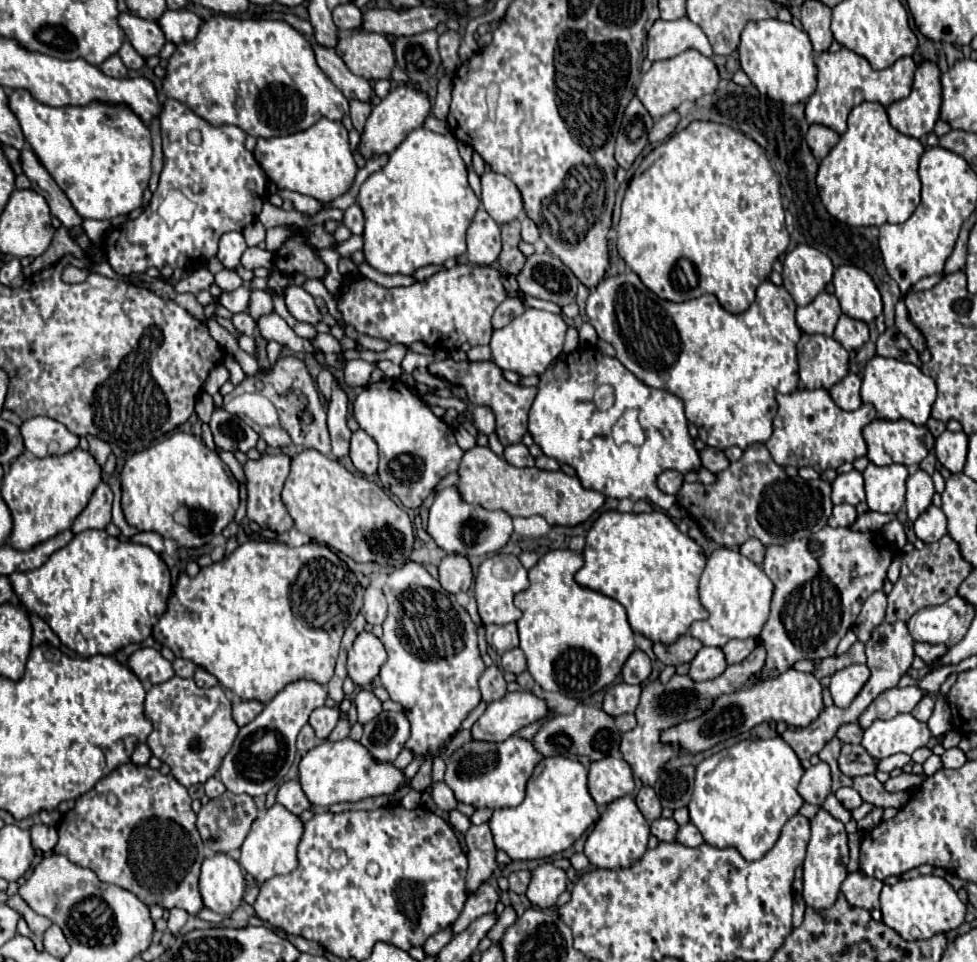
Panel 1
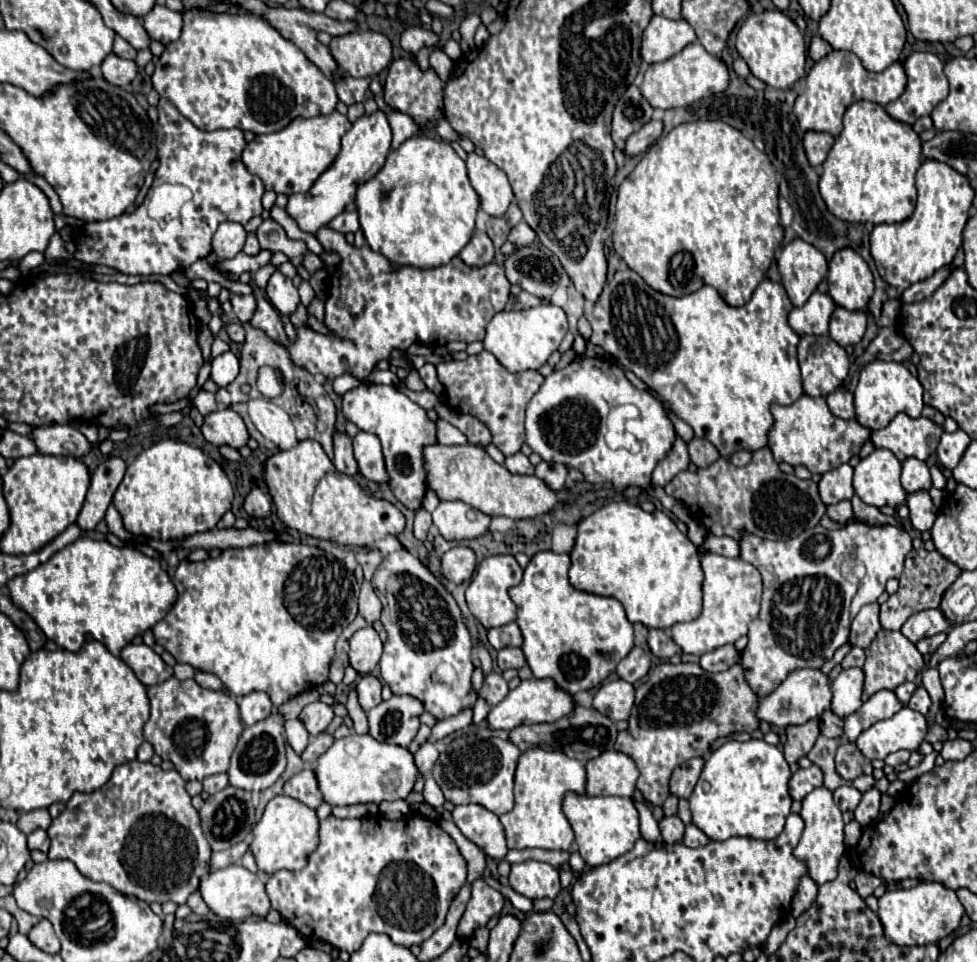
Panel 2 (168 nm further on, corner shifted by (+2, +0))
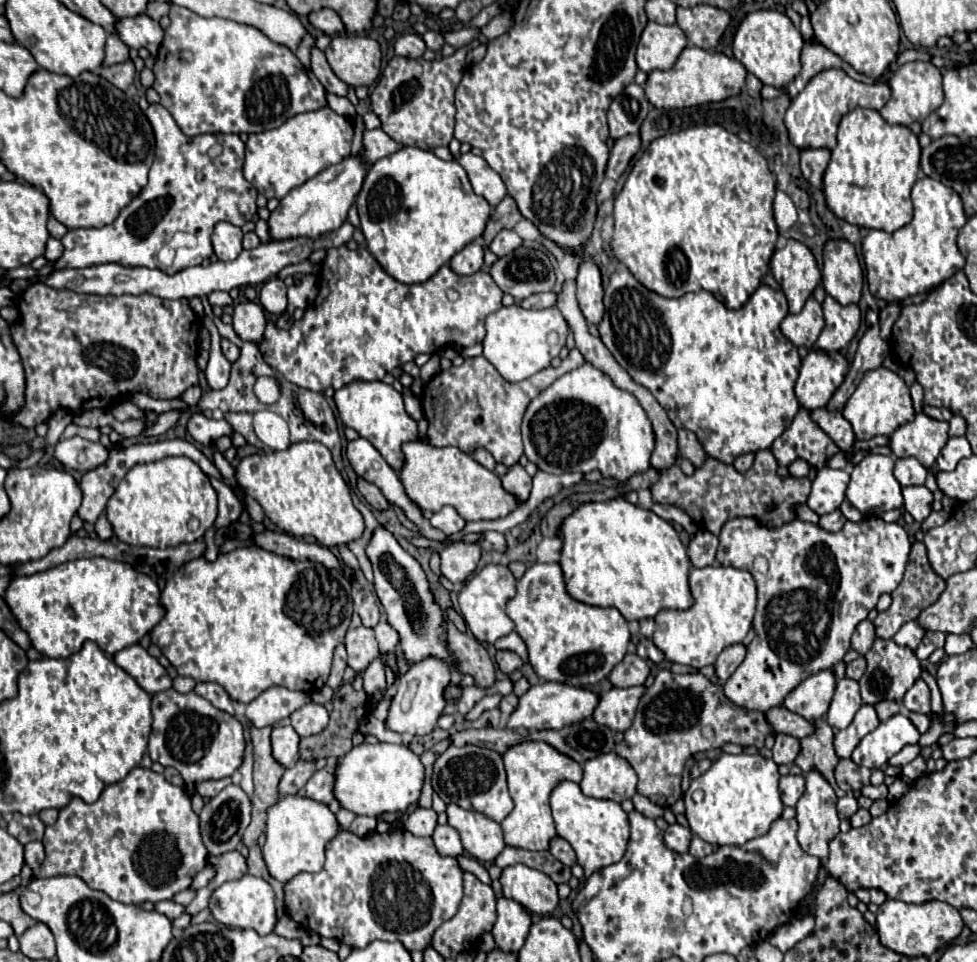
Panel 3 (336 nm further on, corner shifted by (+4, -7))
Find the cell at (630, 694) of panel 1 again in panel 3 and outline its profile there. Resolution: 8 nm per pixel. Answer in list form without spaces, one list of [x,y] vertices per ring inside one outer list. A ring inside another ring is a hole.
[[[645,686],[635,688],[611,688],[599,696],[593,720],[601,726],[607,726],[615,732],[625,732],[631,726],[639,698],[643,696]]]

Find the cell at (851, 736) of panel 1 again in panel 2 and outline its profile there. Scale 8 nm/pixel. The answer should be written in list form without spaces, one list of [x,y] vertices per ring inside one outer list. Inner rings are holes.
[[[827,709],[827,711],[819,717],[819,721],[821,721],[819,729],[821,729],[821,733],[823,733],[825,737],[841,737],[841,735],[843,735],[843,719],[839,719],[837,715],[833,715],[833,711]]]

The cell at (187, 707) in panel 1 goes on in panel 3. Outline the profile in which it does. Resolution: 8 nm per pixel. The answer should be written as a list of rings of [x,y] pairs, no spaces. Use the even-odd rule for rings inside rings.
[[[173,688],[153,694],[153,730],[149,736],[149,756],[153,762],[179,770],[183,780],[199,784],[231,776],[243,762],[245,738],[241,724],[227,712],[211,706],[195,692],[181,694]]]

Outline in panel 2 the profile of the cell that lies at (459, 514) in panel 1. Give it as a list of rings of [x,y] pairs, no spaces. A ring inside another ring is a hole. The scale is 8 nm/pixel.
[[[441,501],[433,511],[433,523],[449,541],[475,539],[487,533],[491,517],[469,507],[463,501]]]

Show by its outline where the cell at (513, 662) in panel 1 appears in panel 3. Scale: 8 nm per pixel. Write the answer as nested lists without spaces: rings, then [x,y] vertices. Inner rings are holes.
[[[499,650],[495,656],[495,662],[503,674],[511,674],[523,666],[523,660],[515,652],[509,652],[509,650]]]

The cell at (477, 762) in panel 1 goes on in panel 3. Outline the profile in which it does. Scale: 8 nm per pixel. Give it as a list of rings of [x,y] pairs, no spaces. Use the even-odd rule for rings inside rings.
[[[449,746],[437,760],[433,768],[433,790],[441,796],[445,804],[457,804],[465,810],[481,812],[495,822],[503,822],[513,810],[513,800],[507,792],[507,776],[501,754],[481,746]]]

